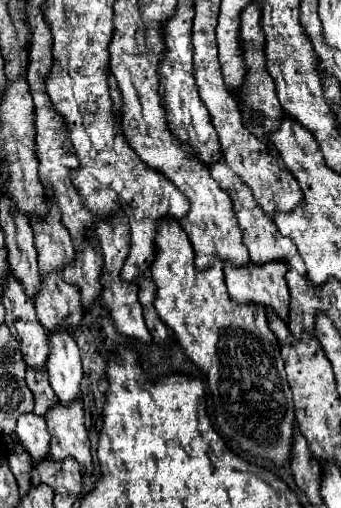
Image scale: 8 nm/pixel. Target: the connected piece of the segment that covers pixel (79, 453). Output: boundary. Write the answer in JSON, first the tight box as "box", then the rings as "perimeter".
{"box":[45,402,95,474],"perimeter":[[[73,402],[69,408],[57,404],[53,410],[47,412],[45,420],[47,430],[51,434],[51,458],[73,458],[81,464],[85,474],[91,474],[95,466],[89,450],[89,436],[83,422],[83,406],[79,402]]]}

